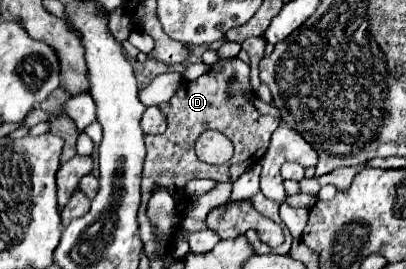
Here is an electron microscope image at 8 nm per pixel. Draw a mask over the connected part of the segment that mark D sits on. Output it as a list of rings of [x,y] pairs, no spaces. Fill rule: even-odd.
[[[260,37],[246,39],[240,45],[244,55],[248,57],[252,73],[250,73],[248,63],[244,63],[240,57],[232,57],[224,63],[220,73],[202,75],[196,81],[184,81],[180,89],[176,91],[176,95],[160,107],[168,119],[168,129],[164,135],[146,137],[146,161],[144,161],[144,171],[142,171],[142,207],[146,207],[152,187],[156,183],[164,183],[164,187],[168,187],[174,195],[178,211],[182,211],[186,207],[186,203],[182,201],[184,201],[184,185],[188,179],[200,177],[200,179],[214,179],[214,181],[236,181],[246,169],[255,165],[252,165],[252,162],[262,158],[270,145],[272,133],[281,120],[271,115],[262,115],[246,99],[246,91],[252,91],[252,89],[256,91],[260,85],[258,63],[264,57],[264,45],[266,41],[262,41]],[[230,77],[238,77],[238,87],[234,89],[232,97],[226,97]],[[250,81],[252,81],[252,89],[250,89]],[[206,129],[216,129],[234,143],[234,157],[228,163],[208,165],[196,157],[194,143],[200,137],[200,133],[204,133]],[[248,159],[252,159],[252,162],[248,162]]]

